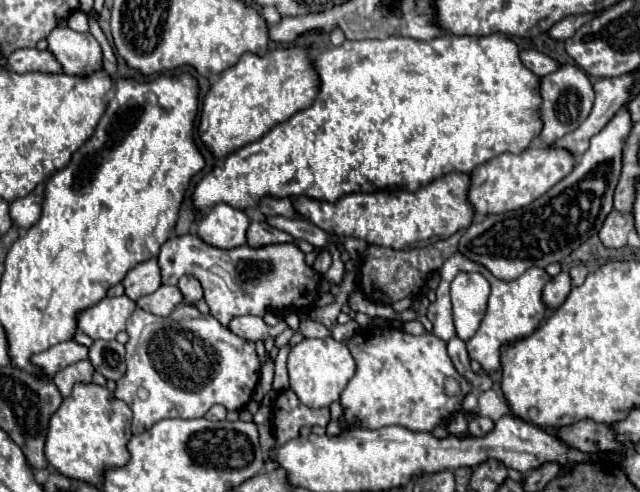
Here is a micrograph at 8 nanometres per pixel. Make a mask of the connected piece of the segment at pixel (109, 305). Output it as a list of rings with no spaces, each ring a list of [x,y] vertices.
[[[128,296],[102,298],[94,306],[78,314],[78,330],[92,340],[114,340],[118,332],[126,330],[126,320],[136,310],[136,302]]]

